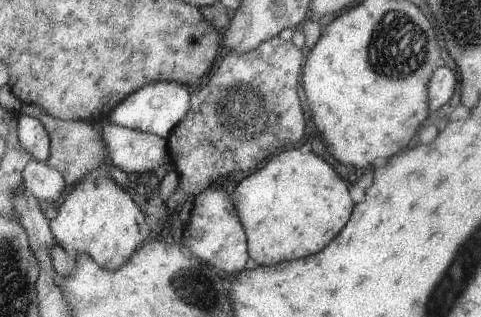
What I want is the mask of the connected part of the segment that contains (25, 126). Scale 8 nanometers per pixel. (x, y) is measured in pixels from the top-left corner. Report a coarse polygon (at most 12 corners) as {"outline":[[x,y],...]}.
{"outline":[[19,116],[19,139],[32,158],[46,161],[51,137],[38,117]]}

